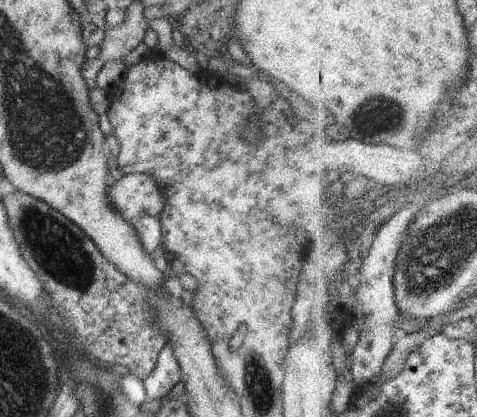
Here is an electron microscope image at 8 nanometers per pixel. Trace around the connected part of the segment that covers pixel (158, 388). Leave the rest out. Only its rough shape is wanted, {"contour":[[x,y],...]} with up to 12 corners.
{"contour":[[169,344],[143,379],[147,401],[165,397],[180,380]]}

